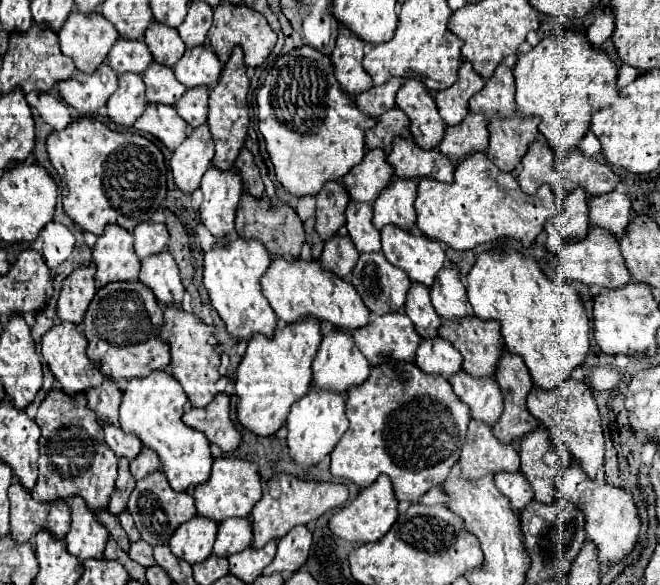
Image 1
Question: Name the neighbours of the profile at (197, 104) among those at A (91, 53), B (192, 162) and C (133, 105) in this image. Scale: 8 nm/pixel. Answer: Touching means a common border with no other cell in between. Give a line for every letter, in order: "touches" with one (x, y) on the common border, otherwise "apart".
A: apart
B: touches (197, 126)
C: apart

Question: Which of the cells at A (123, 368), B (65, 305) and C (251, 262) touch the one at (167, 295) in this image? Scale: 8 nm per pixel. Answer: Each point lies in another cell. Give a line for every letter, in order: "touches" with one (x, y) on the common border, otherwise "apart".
A: touches (149, 289)
B: apart
C: apart

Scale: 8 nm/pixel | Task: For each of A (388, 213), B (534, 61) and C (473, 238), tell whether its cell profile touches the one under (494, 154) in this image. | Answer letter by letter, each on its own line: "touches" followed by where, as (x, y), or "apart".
A: apart
B: touches (529, 118)
C: touches (497, 166)

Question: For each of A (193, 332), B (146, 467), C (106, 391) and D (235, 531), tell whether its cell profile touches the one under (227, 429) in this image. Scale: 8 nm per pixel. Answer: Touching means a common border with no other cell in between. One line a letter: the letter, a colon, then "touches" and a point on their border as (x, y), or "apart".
A: touches (207, 404)
B: apart
C: apart
D: apart

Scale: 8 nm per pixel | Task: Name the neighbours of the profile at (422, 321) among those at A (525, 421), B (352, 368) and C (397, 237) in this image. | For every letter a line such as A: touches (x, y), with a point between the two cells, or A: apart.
A: apart
B: apart
C: touches (421, 284)

